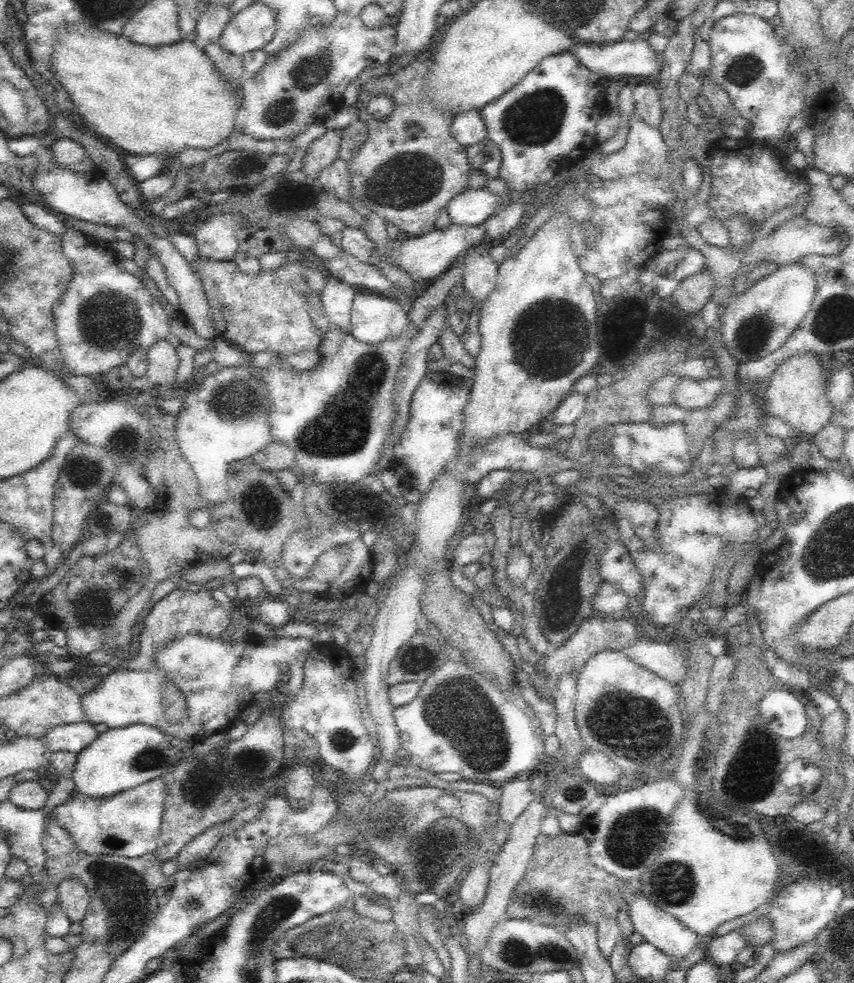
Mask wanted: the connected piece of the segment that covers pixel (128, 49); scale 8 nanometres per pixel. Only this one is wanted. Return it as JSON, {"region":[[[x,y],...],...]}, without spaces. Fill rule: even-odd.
{"region":[[[84,22],[68,23],[60,27],[55,32],[55,43],[51,54],[51,72],[53,72],[54,81],[57,83],[58,90],[63,95],[70,96],[70,100],[74,110],[78,116],[82,116],[84,124],[96,134],[112,140],[116,146],[120,146],[126,152],[134,152],[134,154],[166,154],[166,150],[174,150],[178,152],[191,148],[208,150],[216,144],[224,142],[225,138],[230,136],[230,133],[236,131],[235,118],[237,117],[239,108],[241,107],[241,94],[232,91],[226,80],[221,77],[219,69],[212,64],[210,58],[206,56],[201,45],[192,42],[189,39],[180,39],[171,45],[148,46],[139,45],[137,42],[132,42],[121,34],[116,34]]]}

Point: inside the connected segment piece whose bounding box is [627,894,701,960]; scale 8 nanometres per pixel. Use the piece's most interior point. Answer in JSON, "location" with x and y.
{"location":[659,928]}

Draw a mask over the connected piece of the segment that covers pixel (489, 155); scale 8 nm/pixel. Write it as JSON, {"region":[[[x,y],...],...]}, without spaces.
{"region":[[[488,138],[465,147],[468,162],[474,170],[479,170],[488,179],[499,175],[501,165],[500,149]]]}

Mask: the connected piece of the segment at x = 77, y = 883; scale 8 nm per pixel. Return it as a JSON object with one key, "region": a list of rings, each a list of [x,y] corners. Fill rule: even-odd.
{"region":[[[79,878],[62,879],[58,886],[58,902],[70,920],[81,923],[89,911],[90,894]]]}

